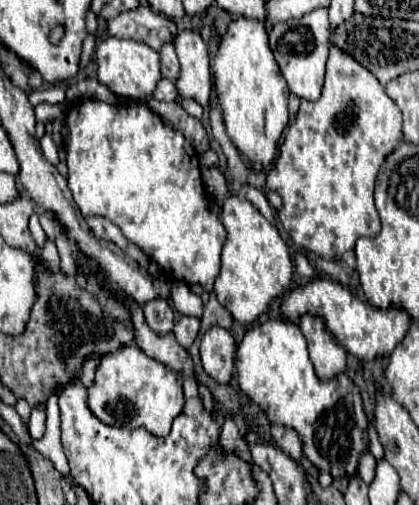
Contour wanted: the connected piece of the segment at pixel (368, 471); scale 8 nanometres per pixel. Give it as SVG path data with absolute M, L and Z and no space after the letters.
M366 451L362 457L360 457L360 467L358 467L358 475L364 477L366 483L374 481L374 469L376 469L376 461L372 457L370 451Z

